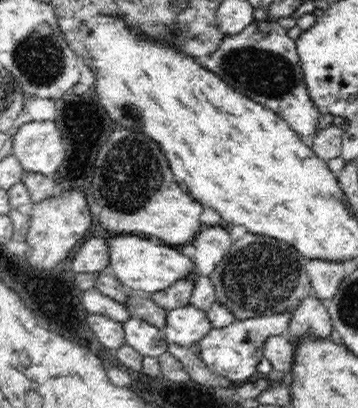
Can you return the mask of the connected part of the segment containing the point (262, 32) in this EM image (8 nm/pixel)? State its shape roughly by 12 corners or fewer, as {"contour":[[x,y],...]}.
{"contour":[[277,22],[224,37],[204,67],[317,137],[296,43]]}

